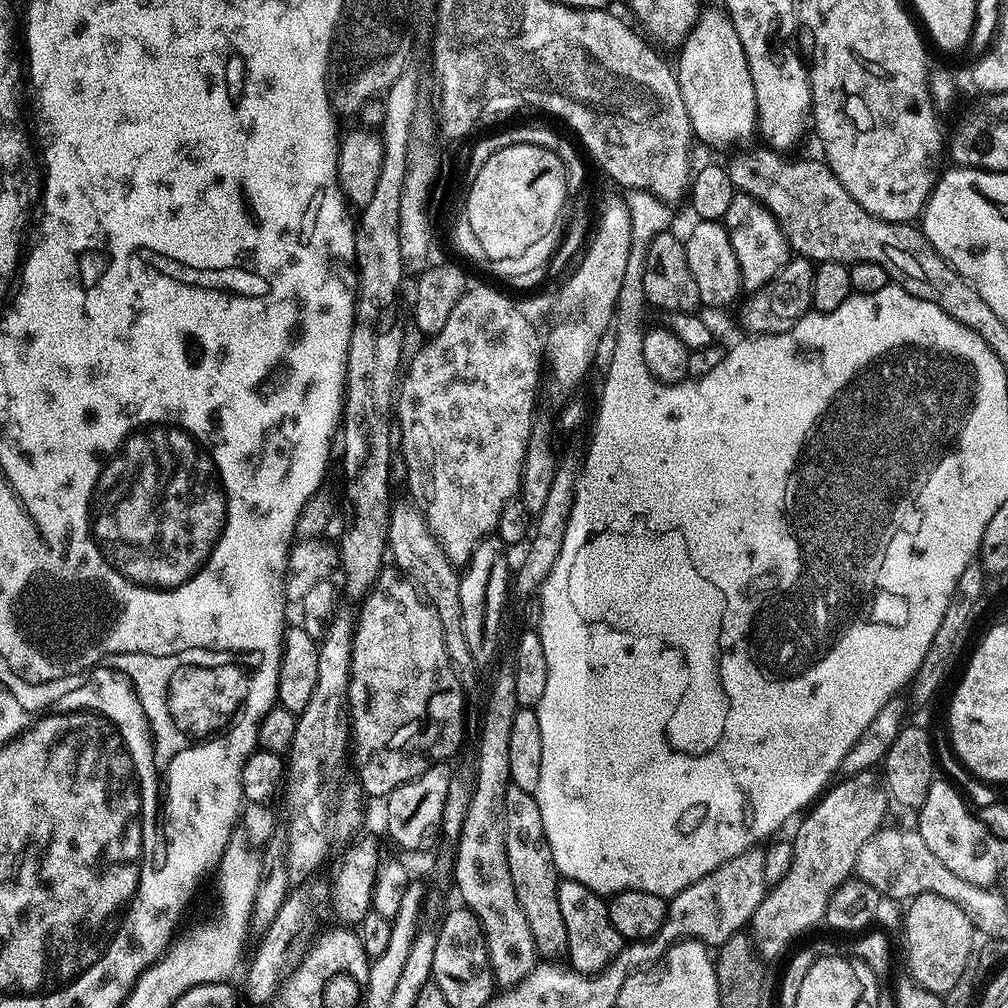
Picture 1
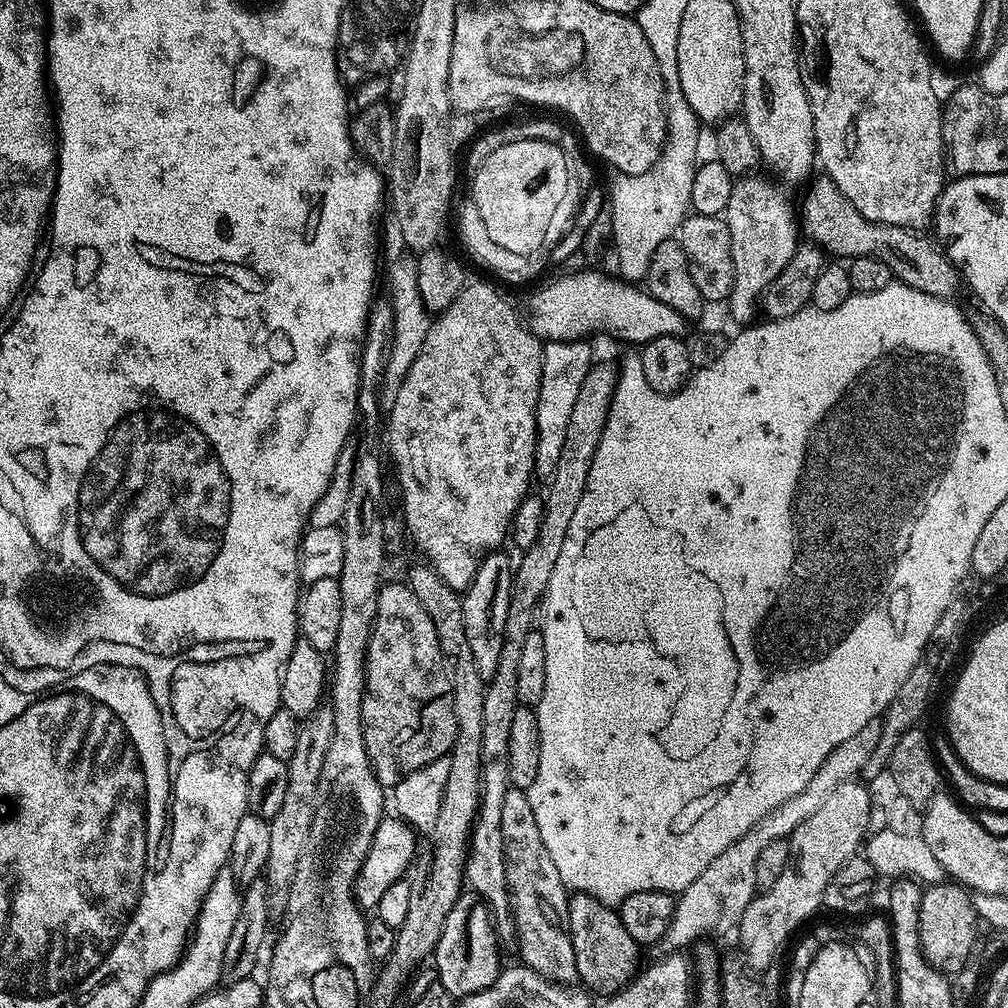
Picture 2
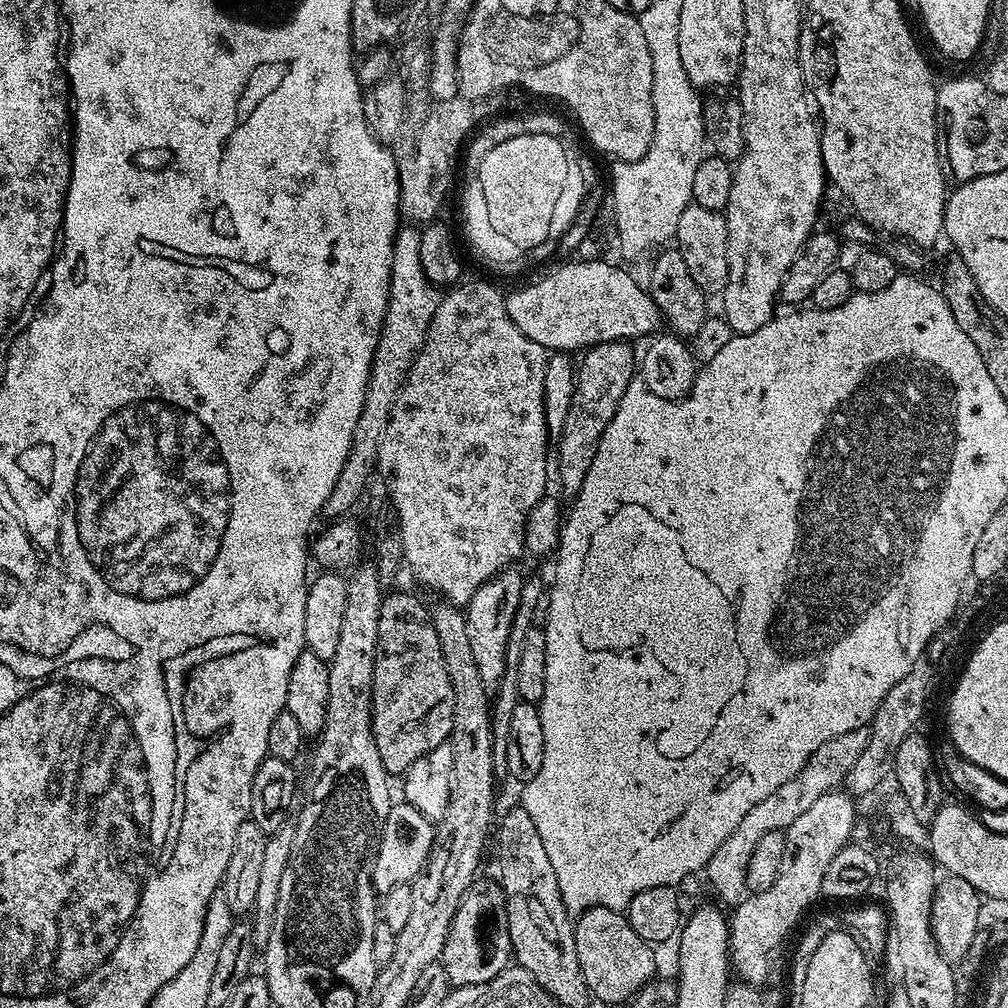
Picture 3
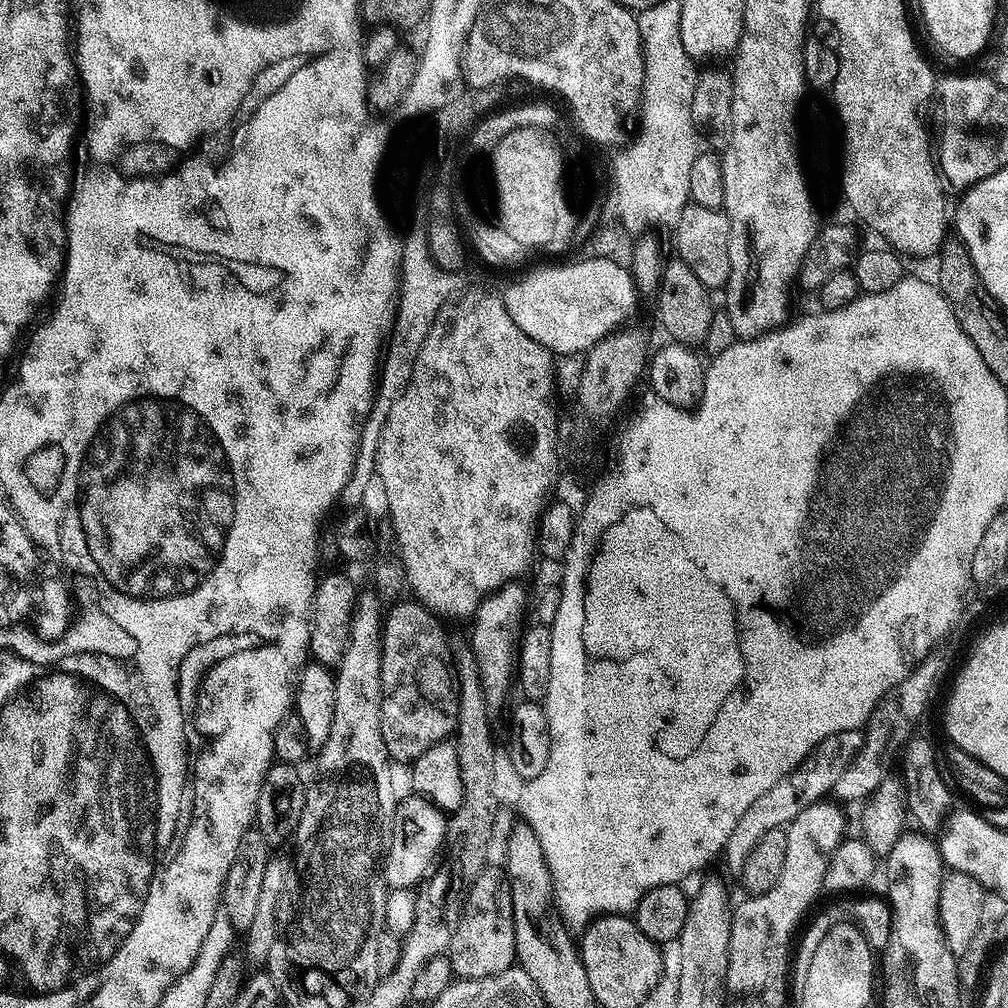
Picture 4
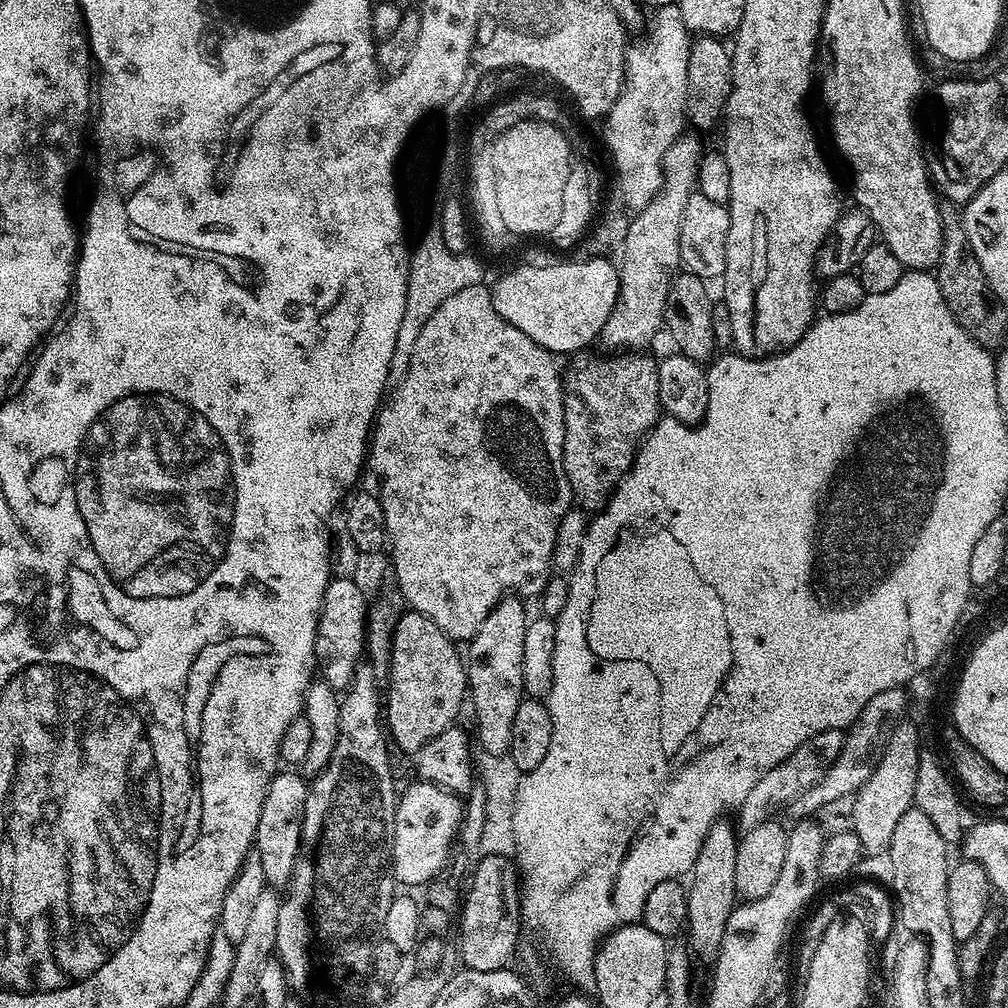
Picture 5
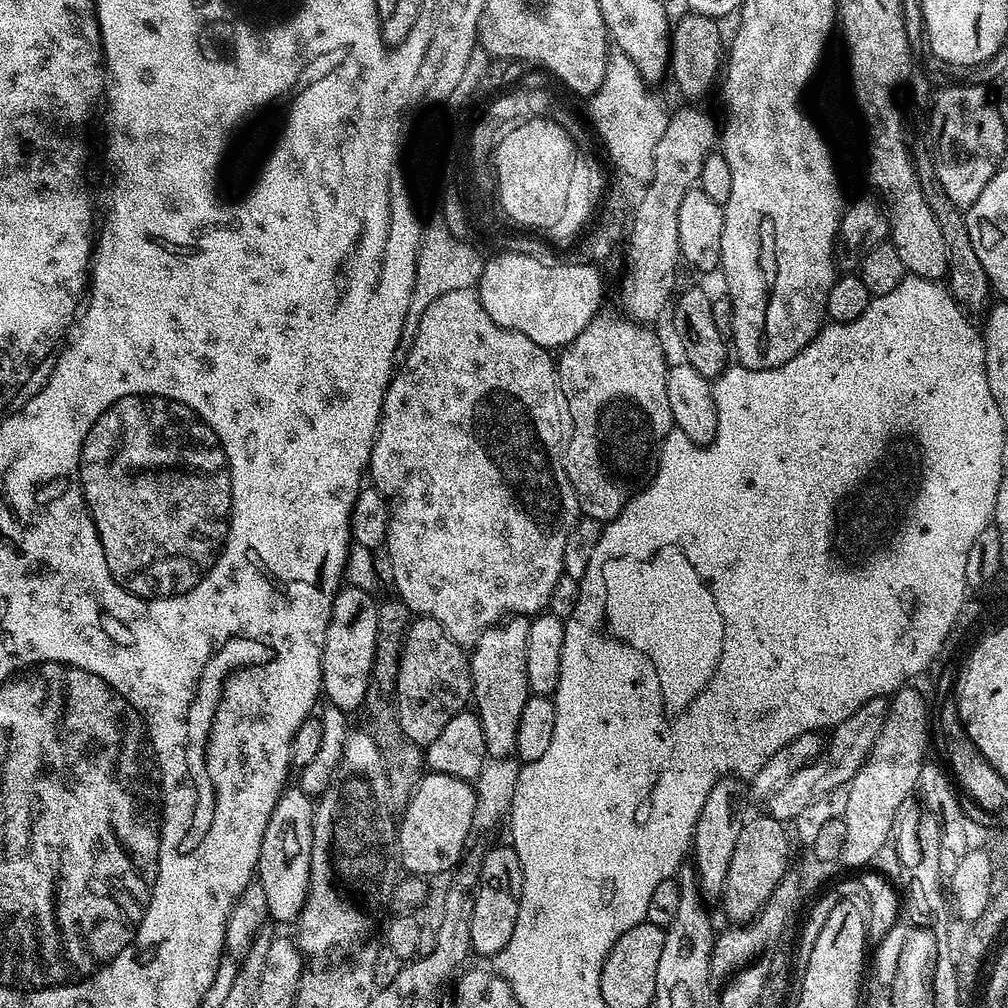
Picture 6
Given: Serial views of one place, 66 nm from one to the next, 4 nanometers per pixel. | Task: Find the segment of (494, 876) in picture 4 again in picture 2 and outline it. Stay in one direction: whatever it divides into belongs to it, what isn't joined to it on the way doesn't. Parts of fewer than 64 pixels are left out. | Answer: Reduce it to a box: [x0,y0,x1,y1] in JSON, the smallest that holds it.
[434,894,502,998]

